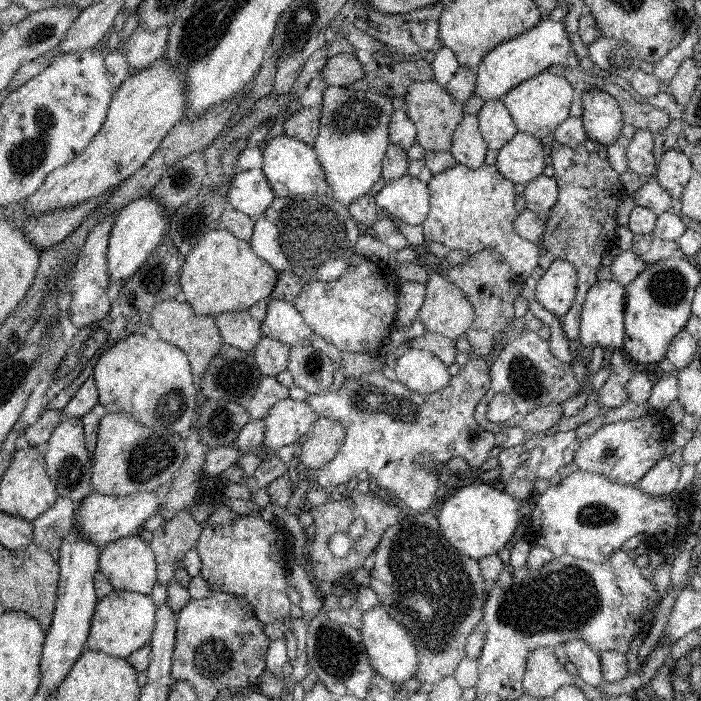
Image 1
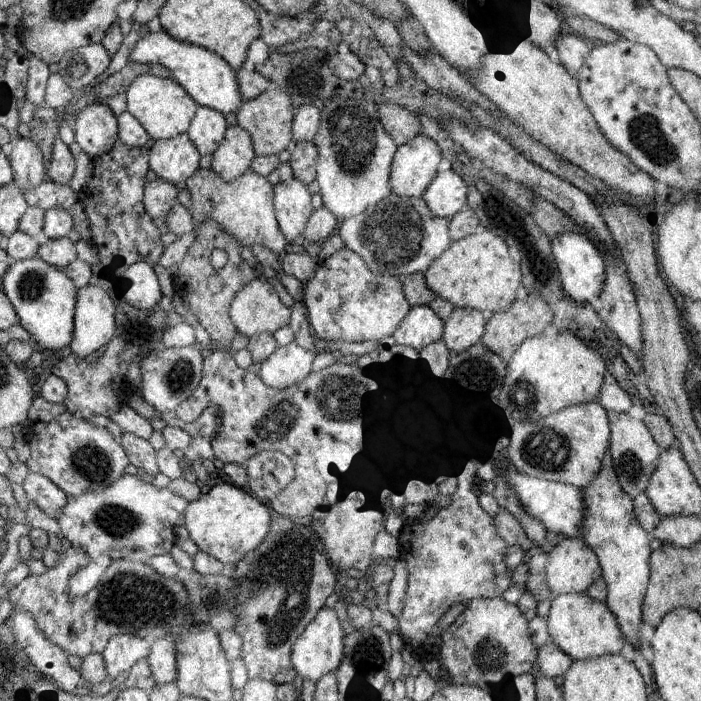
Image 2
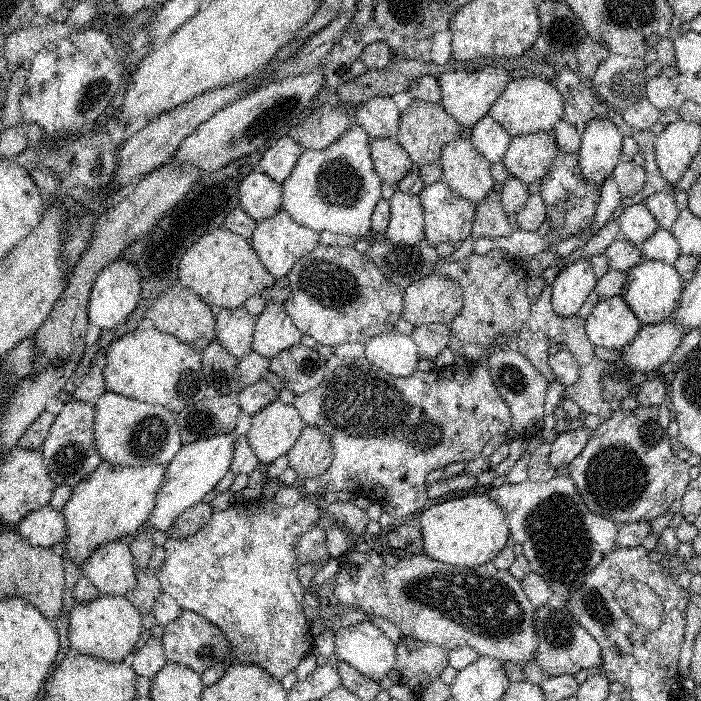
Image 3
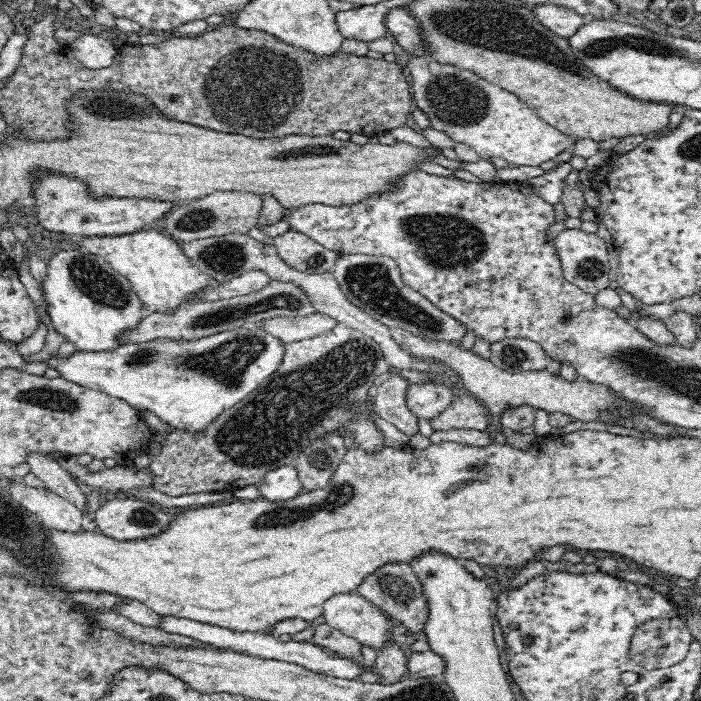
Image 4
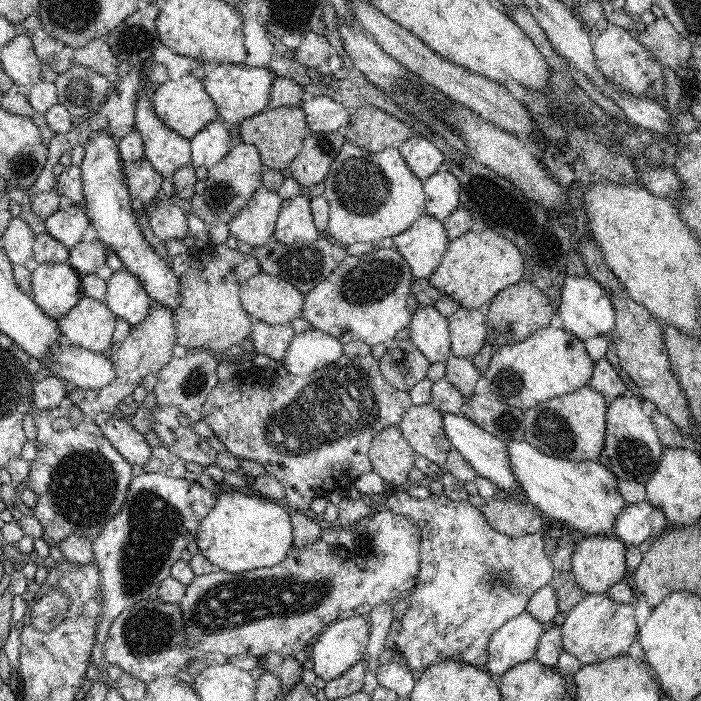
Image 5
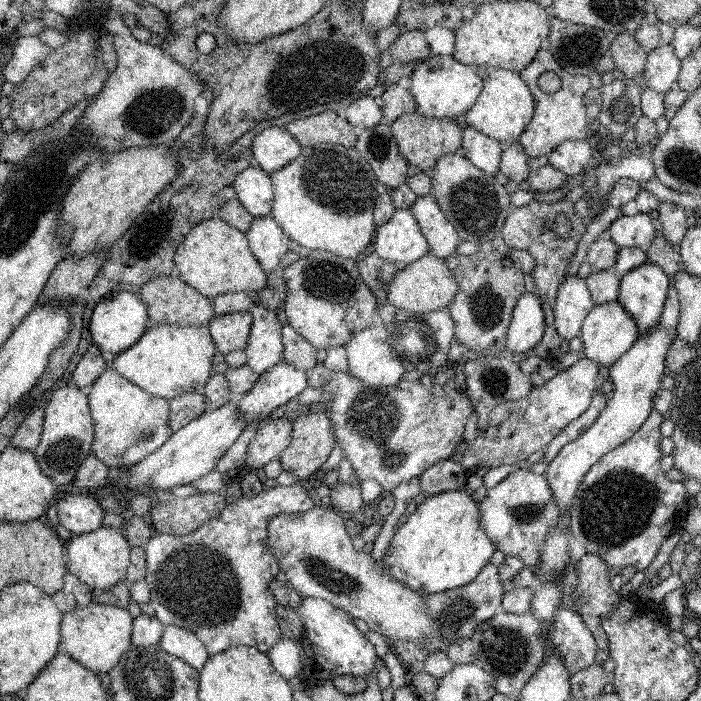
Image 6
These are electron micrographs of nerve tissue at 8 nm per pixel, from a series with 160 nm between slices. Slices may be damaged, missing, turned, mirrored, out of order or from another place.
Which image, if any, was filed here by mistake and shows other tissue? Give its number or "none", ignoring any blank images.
4

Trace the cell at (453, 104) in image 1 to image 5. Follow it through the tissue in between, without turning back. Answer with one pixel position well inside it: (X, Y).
(276, 134)

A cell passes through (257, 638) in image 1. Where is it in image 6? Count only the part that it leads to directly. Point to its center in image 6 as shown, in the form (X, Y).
(178, 643)

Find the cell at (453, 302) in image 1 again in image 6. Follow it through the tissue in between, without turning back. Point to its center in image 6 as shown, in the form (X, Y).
(428, 285)

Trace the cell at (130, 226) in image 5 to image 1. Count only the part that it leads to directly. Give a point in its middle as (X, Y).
(602, 117)

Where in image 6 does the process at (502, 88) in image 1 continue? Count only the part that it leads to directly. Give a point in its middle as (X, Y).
(444, 89)

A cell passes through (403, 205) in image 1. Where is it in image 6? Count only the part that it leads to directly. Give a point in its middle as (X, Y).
(402, 240)

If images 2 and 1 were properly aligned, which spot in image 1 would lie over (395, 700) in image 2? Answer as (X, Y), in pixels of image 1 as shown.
(305, 700)

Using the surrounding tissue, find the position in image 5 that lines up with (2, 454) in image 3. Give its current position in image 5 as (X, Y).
(698, 454)

